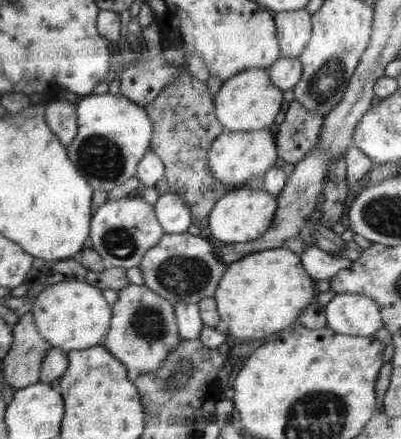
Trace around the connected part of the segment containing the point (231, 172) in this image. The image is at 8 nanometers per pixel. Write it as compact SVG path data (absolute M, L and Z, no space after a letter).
M270 129L254 131L227 131L224 130L211 143L207 152L208 163L212 175L220 183L229 186L244 186L249 178L262 177L267 170L276 165L278 154L276 149L276 138Z

